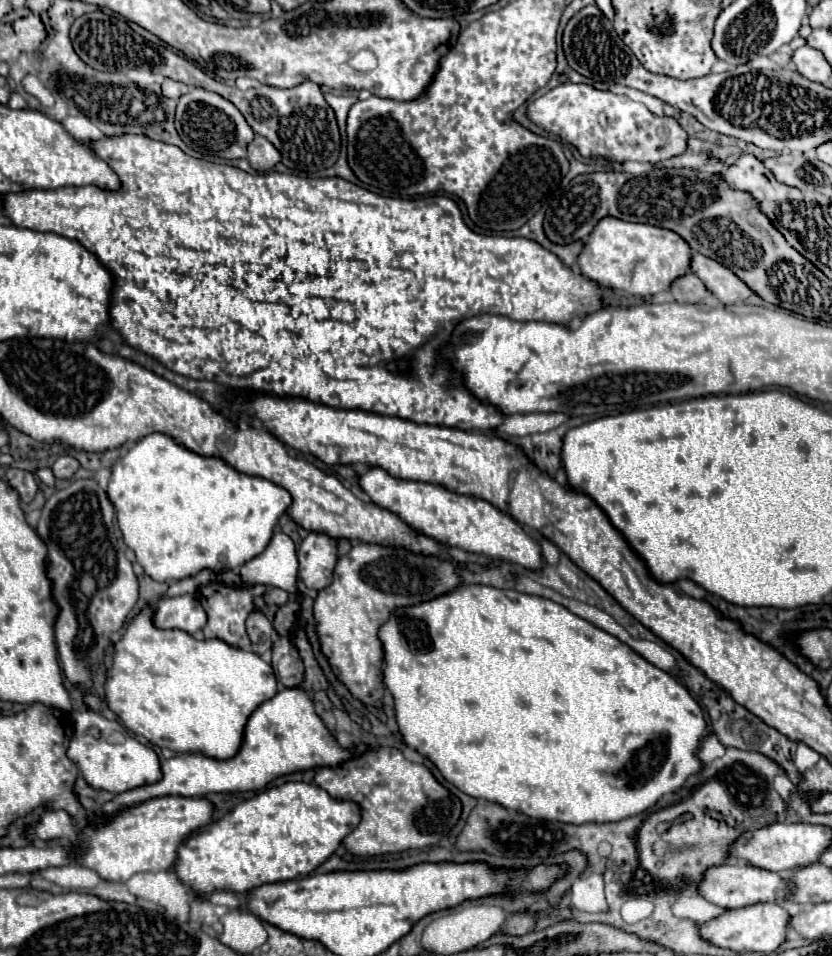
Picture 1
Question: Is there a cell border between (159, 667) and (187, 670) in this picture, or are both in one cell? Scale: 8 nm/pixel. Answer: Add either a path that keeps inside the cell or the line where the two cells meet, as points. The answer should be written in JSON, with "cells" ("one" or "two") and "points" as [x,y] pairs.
{"cells":"one","points":[[173,668]]}

